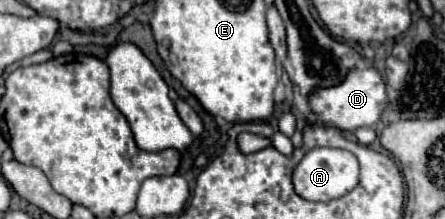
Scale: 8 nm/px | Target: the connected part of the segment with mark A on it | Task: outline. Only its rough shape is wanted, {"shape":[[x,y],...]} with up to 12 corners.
{"shape":[[313,148],[293,168],[295,192],[329,202],[359,182],[357,158]]}

